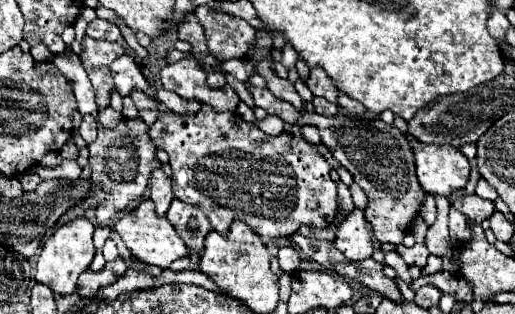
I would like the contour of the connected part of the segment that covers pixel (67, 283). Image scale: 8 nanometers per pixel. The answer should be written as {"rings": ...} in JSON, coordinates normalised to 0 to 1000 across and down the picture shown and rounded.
{"rings":[[[151,691],[132,717],[113,723],[113,736],[89,768],[78,806],[78,825],[70,844],[70,895],[82,908],[93,908],[113,939],[140,939],[148,920],[151,876],[167,863],[183,825],[179,742],[183,742],[183,717],[163,691]]]}

